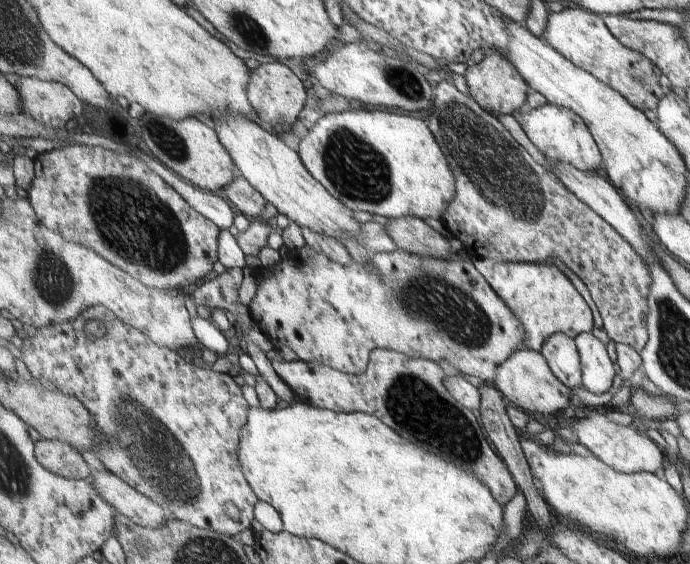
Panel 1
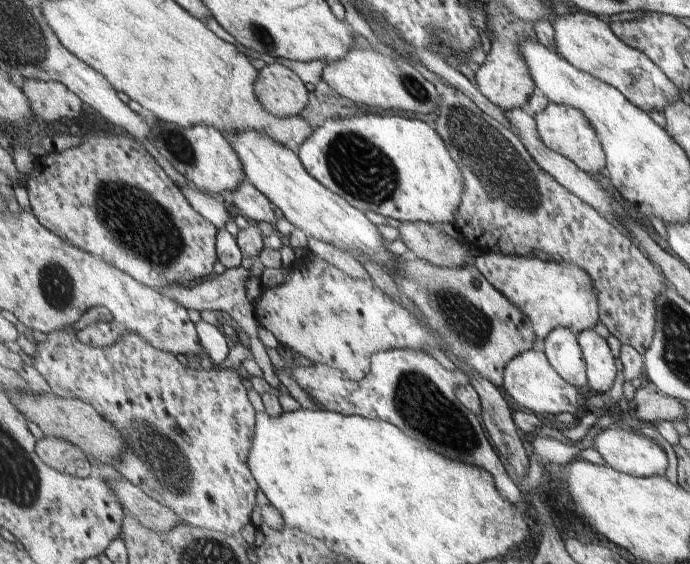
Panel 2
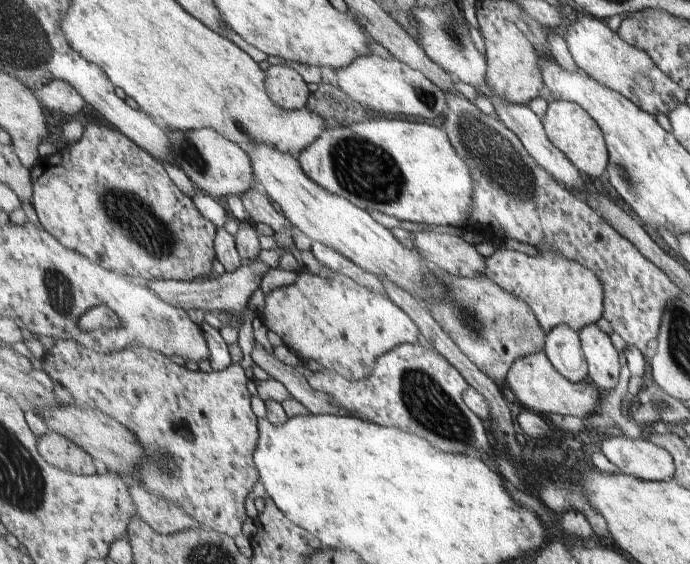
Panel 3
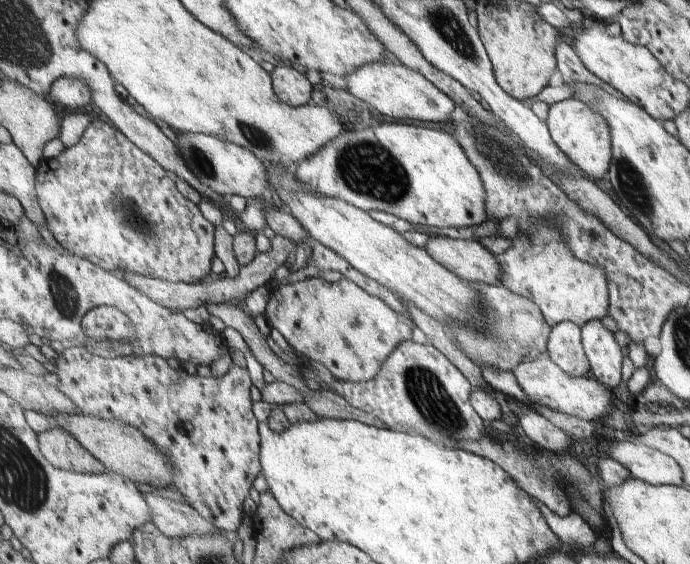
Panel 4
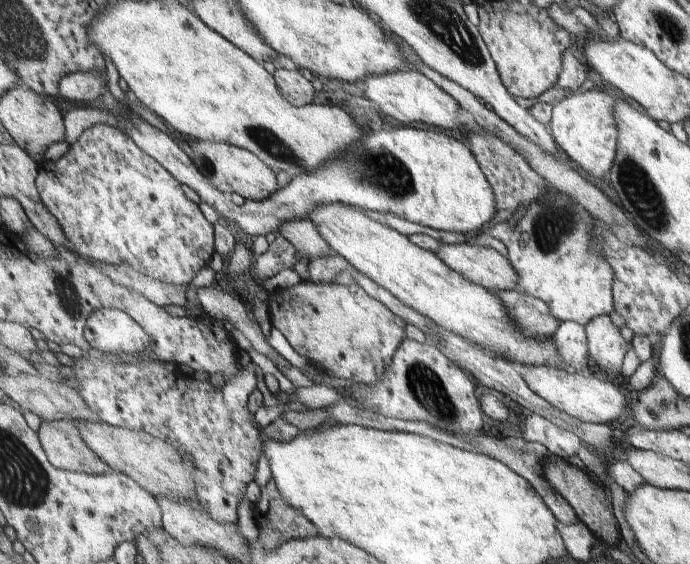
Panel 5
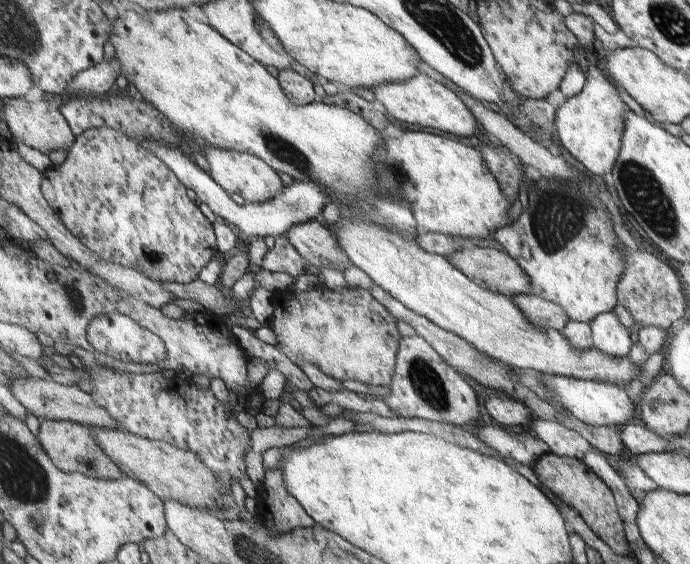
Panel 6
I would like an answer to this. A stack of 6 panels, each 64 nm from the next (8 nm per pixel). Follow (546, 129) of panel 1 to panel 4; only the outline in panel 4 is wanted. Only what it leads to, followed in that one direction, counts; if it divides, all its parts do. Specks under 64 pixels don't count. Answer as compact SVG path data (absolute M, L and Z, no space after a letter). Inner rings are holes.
M577 97L553 103L546 123L553 140L581 172L591 179L603 178L610 172L613 158L612 130L607 119L589 103Z

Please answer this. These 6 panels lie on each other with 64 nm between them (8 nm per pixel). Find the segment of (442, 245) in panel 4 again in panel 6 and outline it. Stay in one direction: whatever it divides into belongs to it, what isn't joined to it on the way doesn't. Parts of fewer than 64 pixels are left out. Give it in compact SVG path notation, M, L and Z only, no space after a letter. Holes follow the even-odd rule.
M466 245L449 259L471 280L508 297L529 295L531 277L507 251Z

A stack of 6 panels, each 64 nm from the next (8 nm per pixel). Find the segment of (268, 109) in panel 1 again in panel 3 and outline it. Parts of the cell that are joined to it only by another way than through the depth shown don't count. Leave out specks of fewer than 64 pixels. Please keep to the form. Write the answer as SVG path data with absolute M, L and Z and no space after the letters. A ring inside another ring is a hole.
M273 61L266 73L268 93L279 106L291 111L301 110L307 106L309 86L297 70Z

